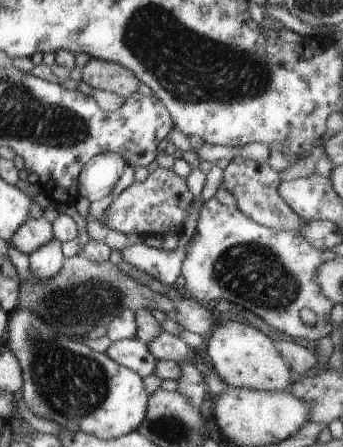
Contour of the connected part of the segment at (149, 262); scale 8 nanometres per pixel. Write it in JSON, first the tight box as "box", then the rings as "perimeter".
{"box":[118,198,200,286],"perimeter":[[[196,198],[191,201],[191,211],[185,217],[183,229],[177,233],[179,241],[174,250],[152,248],[147,246],[145,242],[136,243],[135,245],[118,249],[122,260],[147,273],[156,281],[161,281],[165,285],[175,286],[174,283],[177,277],[181,275],[187,243],[195,234],[200,204]]]}

